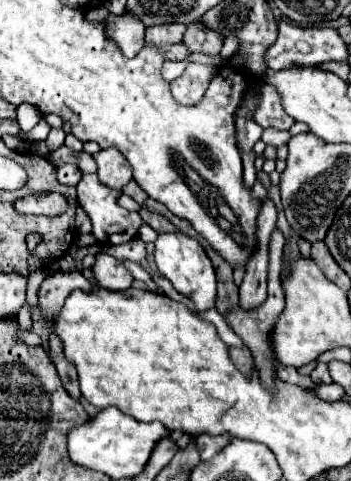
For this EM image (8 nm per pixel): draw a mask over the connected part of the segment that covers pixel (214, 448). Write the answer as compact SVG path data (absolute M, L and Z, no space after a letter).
M203 433L197 437L197 449L199 449L199 455L201 455L201 461L209 461L213 455L217 455L227 443L231 441L231 435L229 433L223 433L223 435L209 435L209 433Z

